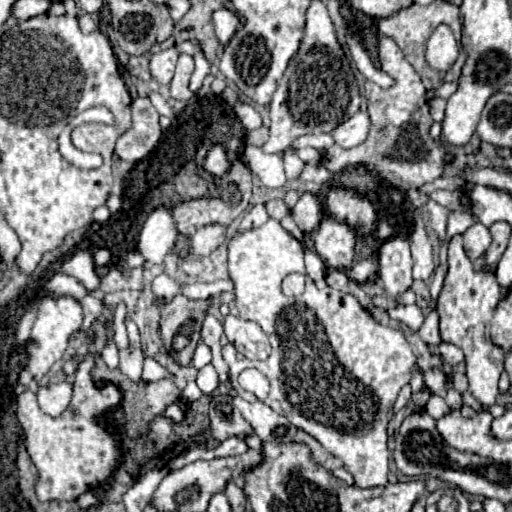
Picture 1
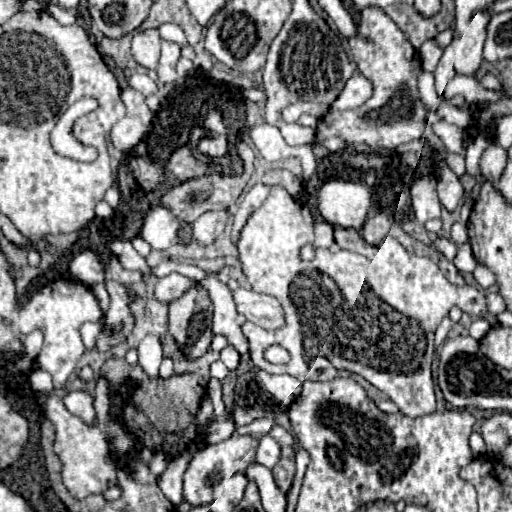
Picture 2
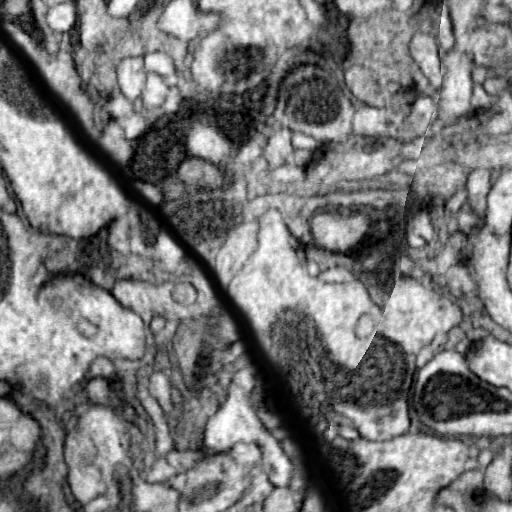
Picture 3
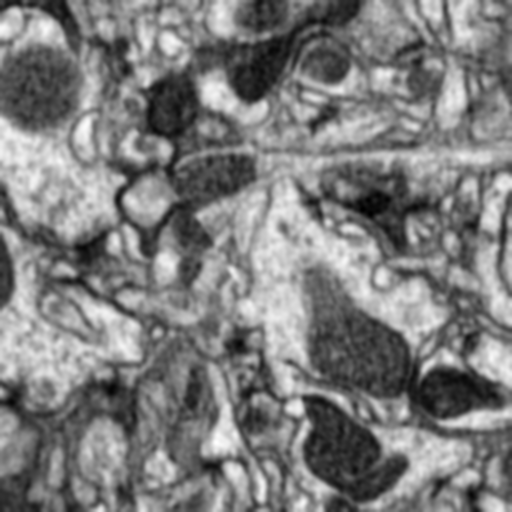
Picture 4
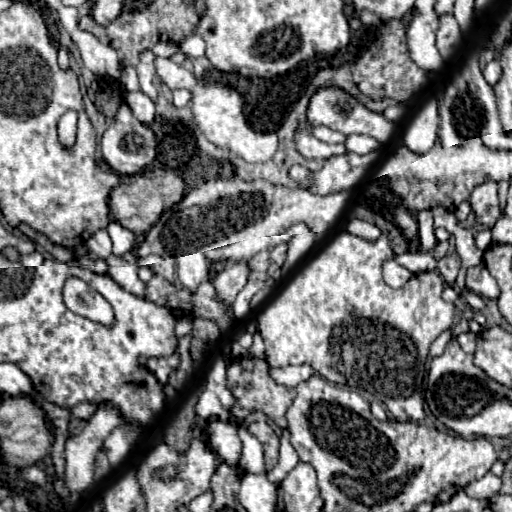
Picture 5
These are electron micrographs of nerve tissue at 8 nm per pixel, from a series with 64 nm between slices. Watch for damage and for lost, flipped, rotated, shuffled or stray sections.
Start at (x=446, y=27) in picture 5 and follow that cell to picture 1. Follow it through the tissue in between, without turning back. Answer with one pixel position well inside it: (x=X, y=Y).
(x=438, y=107)

